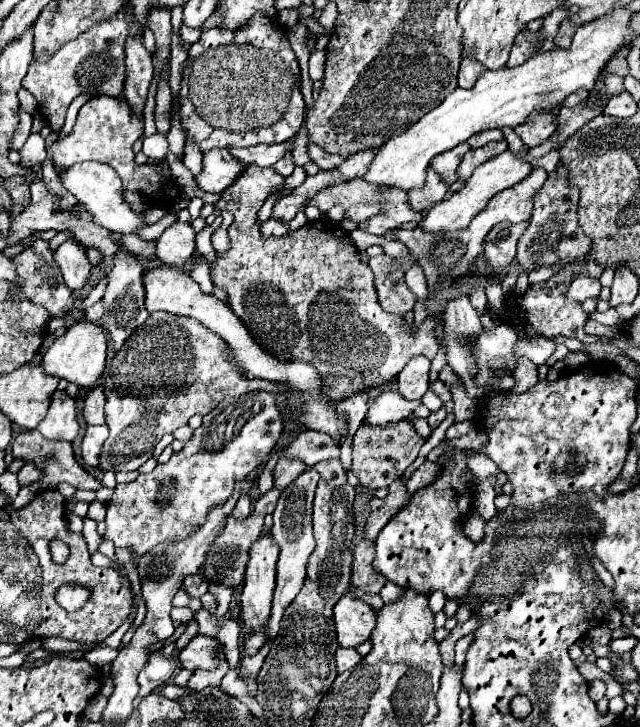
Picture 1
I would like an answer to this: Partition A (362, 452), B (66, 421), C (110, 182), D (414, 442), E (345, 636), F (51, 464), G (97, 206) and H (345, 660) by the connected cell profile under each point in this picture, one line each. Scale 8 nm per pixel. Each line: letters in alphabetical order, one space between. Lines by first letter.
A D
B
C G
E
F
H

